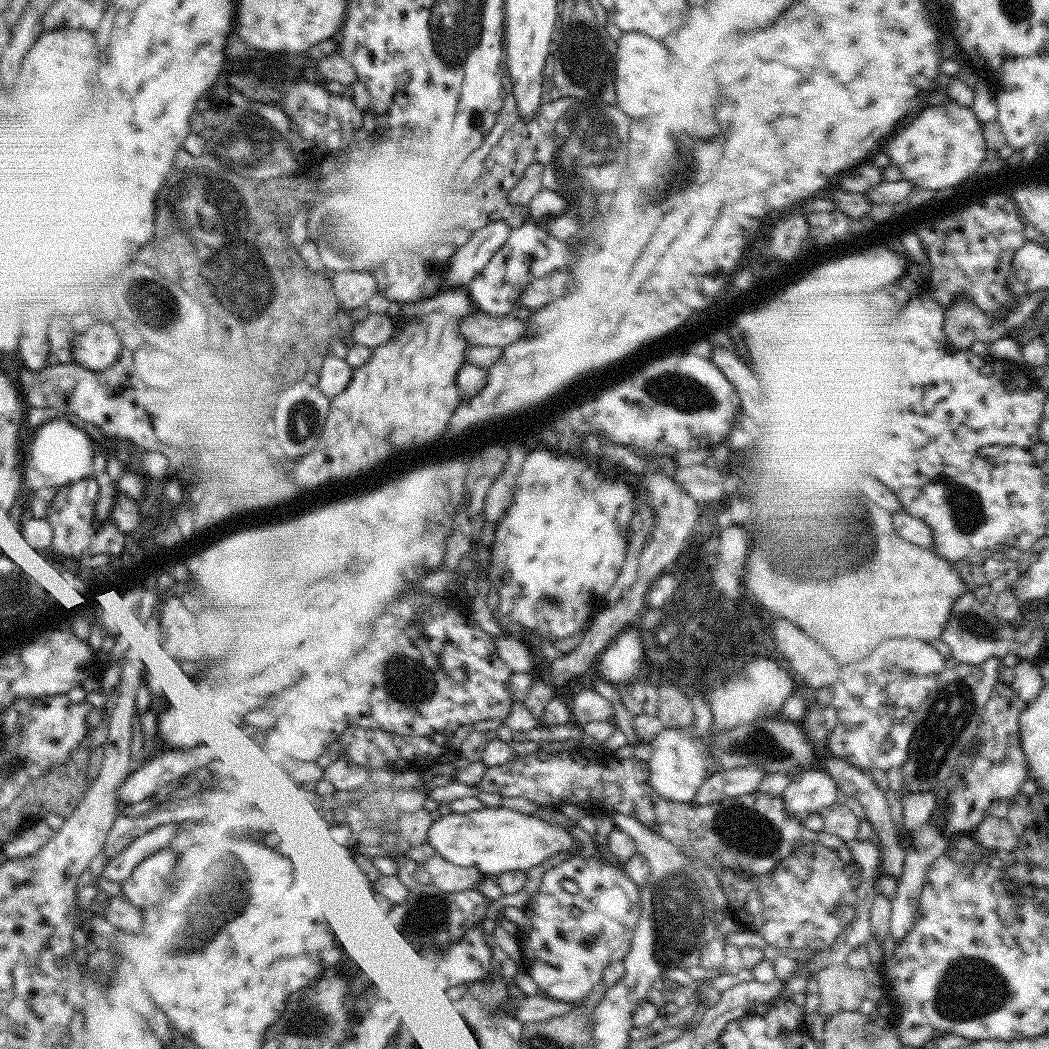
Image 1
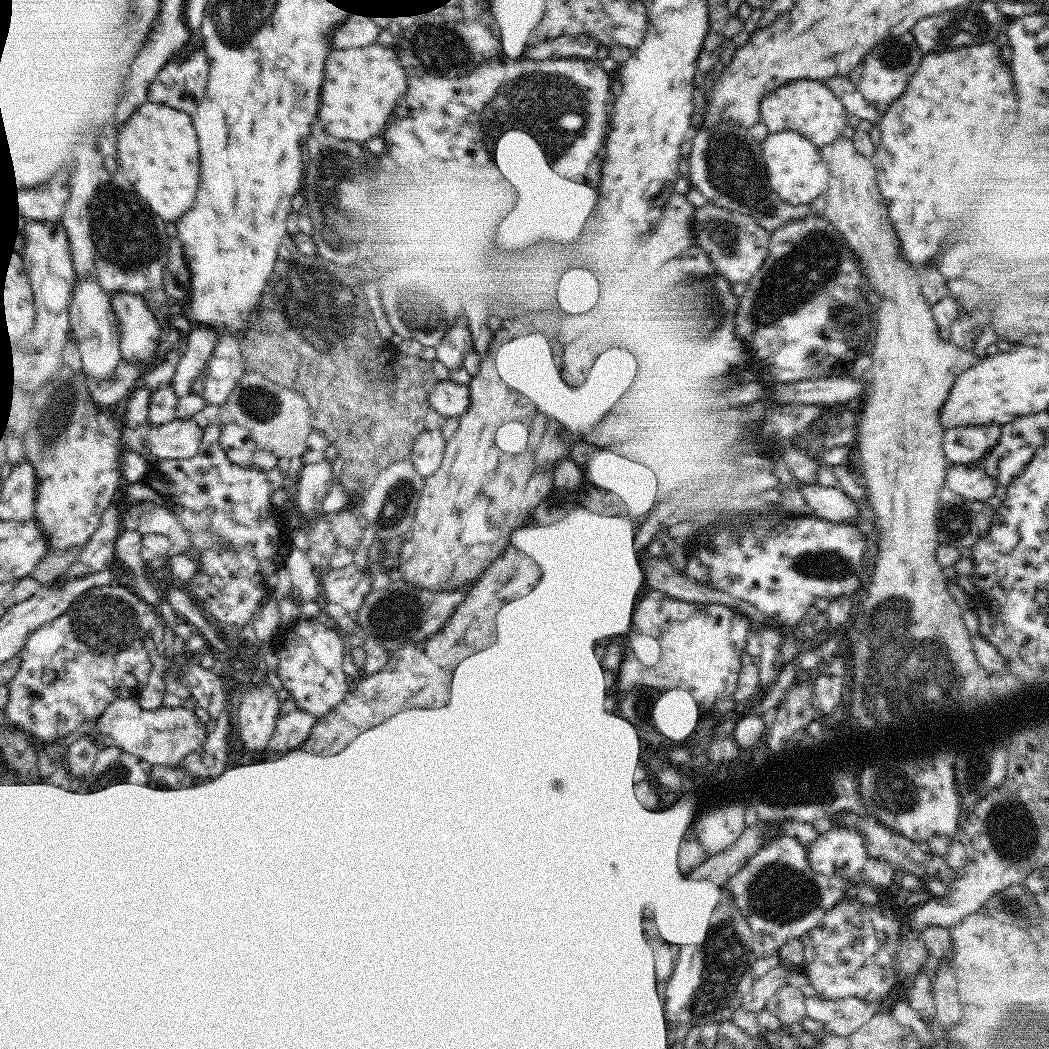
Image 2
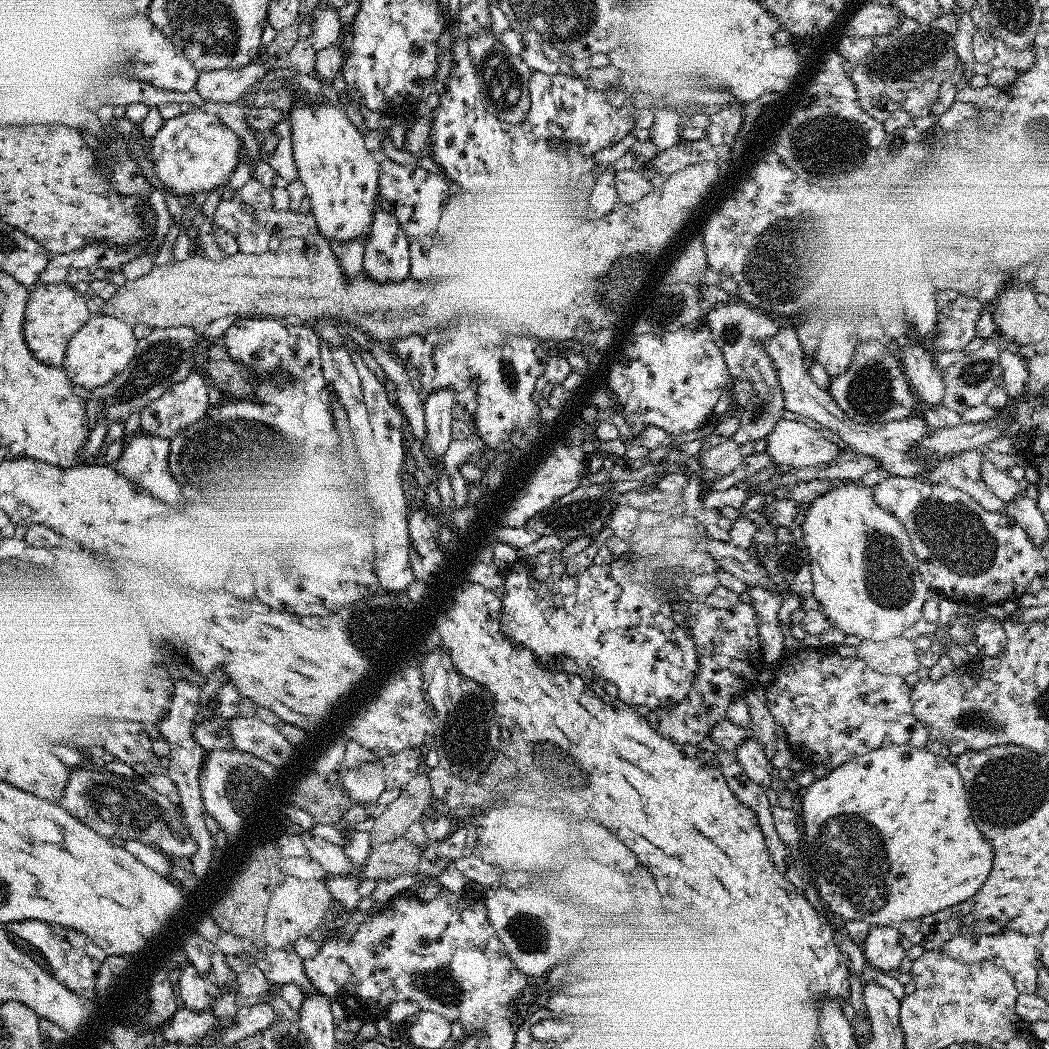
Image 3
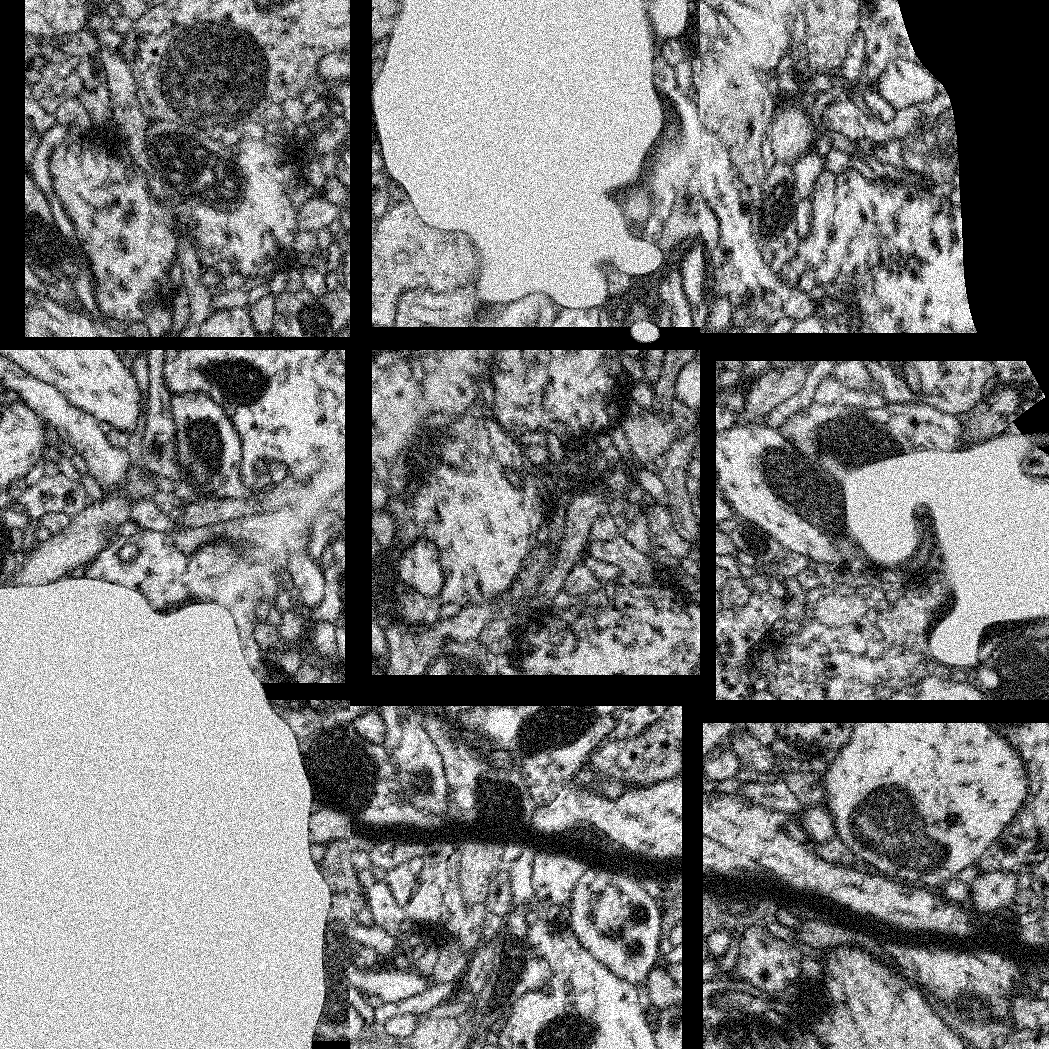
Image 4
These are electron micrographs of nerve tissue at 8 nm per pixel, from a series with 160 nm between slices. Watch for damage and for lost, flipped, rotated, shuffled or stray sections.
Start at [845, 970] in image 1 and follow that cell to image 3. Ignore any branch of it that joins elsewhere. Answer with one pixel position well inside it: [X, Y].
[1018, 319]

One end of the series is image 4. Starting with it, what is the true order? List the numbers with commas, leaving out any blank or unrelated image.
4, 3, 2, 1

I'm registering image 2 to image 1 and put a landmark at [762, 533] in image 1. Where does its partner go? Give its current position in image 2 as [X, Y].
[855, 688]

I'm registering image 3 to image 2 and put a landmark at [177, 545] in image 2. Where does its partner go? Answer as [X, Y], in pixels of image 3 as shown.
[430, 1002]

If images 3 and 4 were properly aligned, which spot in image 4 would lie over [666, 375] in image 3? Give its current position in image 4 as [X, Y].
[550, 355]

